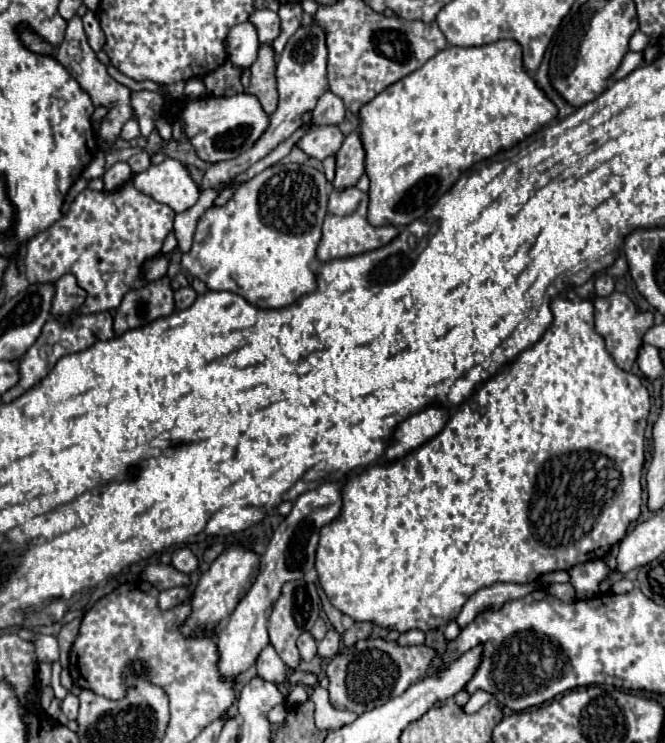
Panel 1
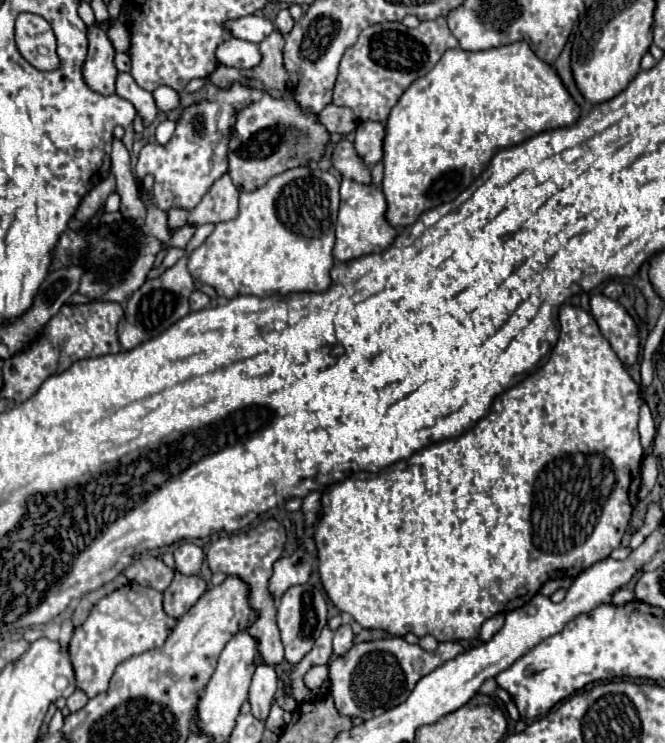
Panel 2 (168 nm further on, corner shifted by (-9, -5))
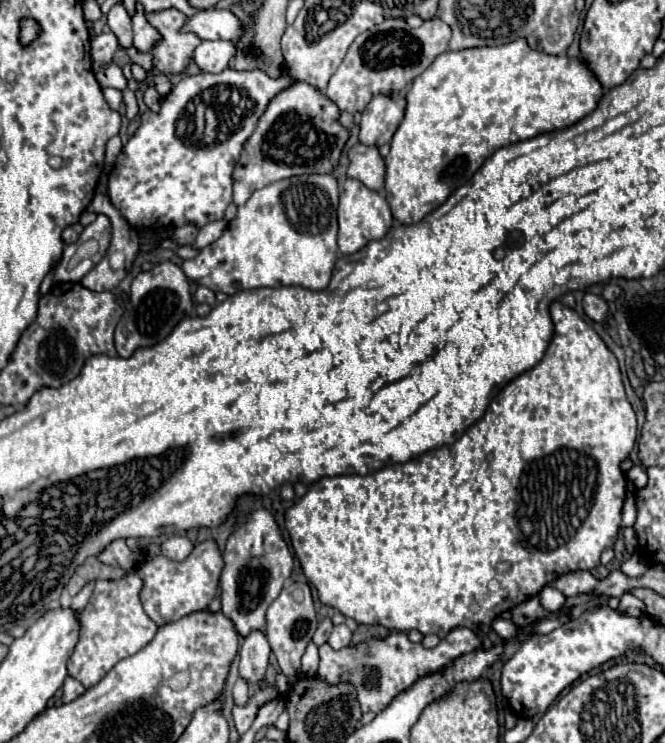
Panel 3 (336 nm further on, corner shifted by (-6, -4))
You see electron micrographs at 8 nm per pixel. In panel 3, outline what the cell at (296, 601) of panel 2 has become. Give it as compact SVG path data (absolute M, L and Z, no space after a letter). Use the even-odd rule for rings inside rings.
M293 583L285 587L279 597L269 605L267 609L267 629L265 637L271 645L271 651L275 653L281 671L287 677L295 677L301 669L301 657L307 649L307 645L313 639L313 633L317 629L317 617L315 617L315 607L313 607L313 597L311 589L307 583Z

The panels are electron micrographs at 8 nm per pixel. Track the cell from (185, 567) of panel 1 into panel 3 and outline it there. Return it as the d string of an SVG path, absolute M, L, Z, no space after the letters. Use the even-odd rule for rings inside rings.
M173 535L161 545L161 553L173 561L185 561L193 551L193 543L185 535Z

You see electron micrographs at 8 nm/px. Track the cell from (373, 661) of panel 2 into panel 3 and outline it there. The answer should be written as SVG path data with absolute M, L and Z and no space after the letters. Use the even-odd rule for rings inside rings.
M453 629L441 643L433 649L425 649L421 643L411 643L407 633L389 633L385 639L369 639L361 641L359 645L345 647L345 649L331 649L327 643L319 647L319 677L329 685L339 685L343 681L351 683L357 691L357 703L361 705L363 713L381 713L401 691L411 687L417 677L429 675L433 671L443 669L455 657L469 653L481 645L479 635L471 629Z

